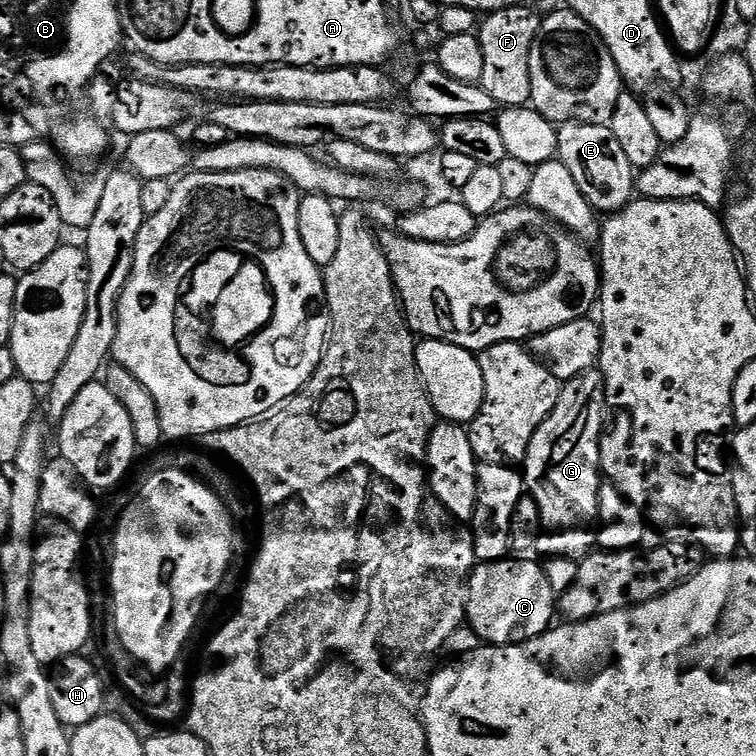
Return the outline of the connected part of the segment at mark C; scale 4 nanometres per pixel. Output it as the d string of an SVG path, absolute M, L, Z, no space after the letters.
M528 558L486 560L477 563L468 577L468 624L485 645L520 644L542 636L553 627L558 594L546 582L539 563Z

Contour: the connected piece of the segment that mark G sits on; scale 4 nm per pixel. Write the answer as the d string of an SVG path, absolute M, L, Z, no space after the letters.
M599 370L583 372L581 376L567 381L561 387L554 410L544 418L542 426L538 426L534 438L530 438L528 453L522 465L522 475L527 495L532 496L534 502L538 502L542 531L536 540L535 551L541 552L541 557L564 556L568 560L579 562L597 547L602 487L600 438L606 431L604 412L606 413L606 401L602 374Z

